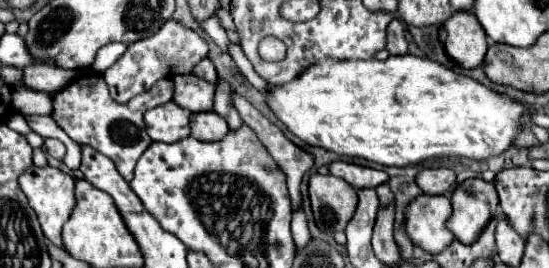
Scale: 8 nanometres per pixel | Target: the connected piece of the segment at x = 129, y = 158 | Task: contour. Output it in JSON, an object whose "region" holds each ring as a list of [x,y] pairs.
{"region":[[[89,72],[53,96],[53,114],[51,116],[77,144],[91,146],[97,152],[111,158],[117,172],[127,182],[131,182],[139,156],[151,144],[151,138],[147,136],[147,132],[141,132],[145,128],[143,114],[149,108],[169,102],[171,98],[173,98],[173,82],[167,78],[167,80],[159,80],[151,90],[133,98],[129,104],[117,104],[109,96],[103,76],[99,72]]]}

